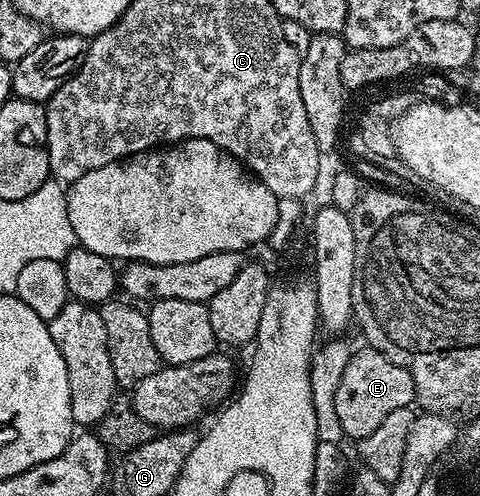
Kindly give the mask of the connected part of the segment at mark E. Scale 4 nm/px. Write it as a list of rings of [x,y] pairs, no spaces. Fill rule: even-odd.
[[[355,349],[351,353],[344,374],[336,388],[336,413],[340,418],[340,428],[347,439],[360,440],[372,436],[376,428],[397,410],[406,410],[409,402],[416,398],[416,378],[407,367],[388,360],[379,350]]]

